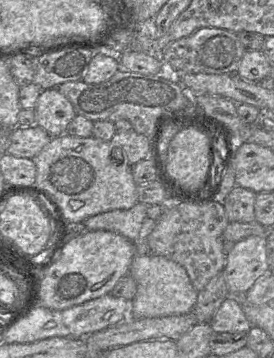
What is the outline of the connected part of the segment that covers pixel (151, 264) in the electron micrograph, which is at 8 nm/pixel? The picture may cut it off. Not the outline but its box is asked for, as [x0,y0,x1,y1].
[129,254,198,318]

